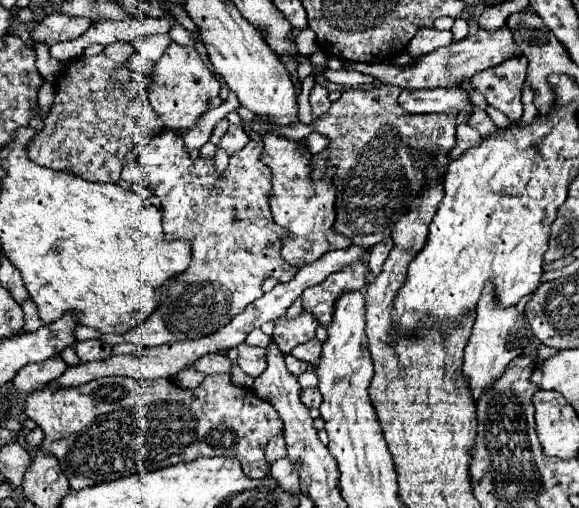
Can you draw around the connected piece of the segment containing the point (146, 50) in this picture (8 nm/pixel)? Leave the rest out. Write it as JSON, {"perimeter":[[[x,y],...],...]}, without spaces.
{"perimeter":[[[168,33],[166,35],[144,35],[144,37],[132,41],[134,49],[142,57],[146,57],[150,61],[158,61],[160,53],[164,53],[164,49],[168,47],[168,43],[172,43],[172,39],[170,39]]]}

